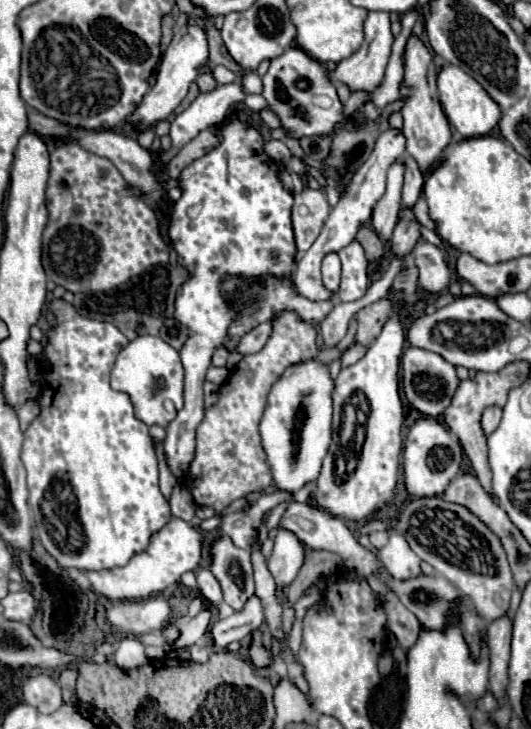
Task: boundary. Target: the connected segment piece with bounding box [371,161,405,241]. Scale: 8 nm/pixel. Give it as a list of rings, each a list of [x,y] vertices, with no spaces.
[[[395,161],[389,167],[389,173],[387,173],[387,191],[381,197],[381,201],[377,201],[377,205],[373,207],[371,225],[373,225],[373,229],[377,231],[377,235],[383,241],[387,241],[391,237],[393,227],[399,221],[403,177],[405,177],[405,163],[403,161]]]

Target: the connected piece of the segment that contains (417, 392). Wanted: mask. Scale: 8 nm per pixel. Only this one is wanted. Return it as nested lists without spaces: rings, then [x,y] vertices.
[[[407,347],[401,357],[401,369],[403,369],[403,389],[405,389],[407,401],[425,415],[431,415],[431,417],[443,415],[443,411],[451,405],[451,399],[461,383],[455,367],[447,363],[443,357],[439,357],[437,353],[431,353],[419,347]]]

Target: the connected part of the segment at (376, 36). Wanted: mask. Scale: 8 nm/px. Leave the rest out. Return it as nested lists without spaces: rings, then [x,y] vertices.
[[[369,11],[369,17],[365,21],[365,43],[359,47],[357,53],[353,53],[351,57],[347,57],[345,61],[341,61],[337,65],[335,71],[329,71],[329,79],[331,81],[343,81],[345,85],[351,87],[351,91],[373,91],[381,81],[383,81],[383,73],[391,55],[391,45],[393,45],[393,33],[391,33],[391,19],[389,13],[385,11]]]

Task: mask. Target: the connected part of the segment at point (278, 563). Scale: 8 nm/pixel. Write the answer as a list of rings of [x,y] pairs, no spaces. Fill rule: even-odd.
[[[281,525],[277,527],[273,555],[269,559],[269,571],[277,577],[277,595],[281,597],[281,585],[289,585],[305,563],[303,543]]]

